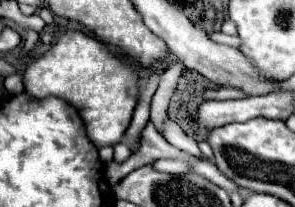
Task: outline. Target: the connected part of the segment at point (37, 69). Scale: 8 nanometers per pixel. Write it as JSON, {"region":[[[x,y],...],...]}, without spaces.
{"region":[[[67,30],[57,44],[41,58],[33,60],[23,74],[25,92],[29,96],[57,96],[73,104],[85,122],[87,136],[97,148],[113,146],[123,140],[139,100],[137,82],[139,76],[133,64],[113,54],[107,44],[101,44],[101,40],[79,30]]]}

